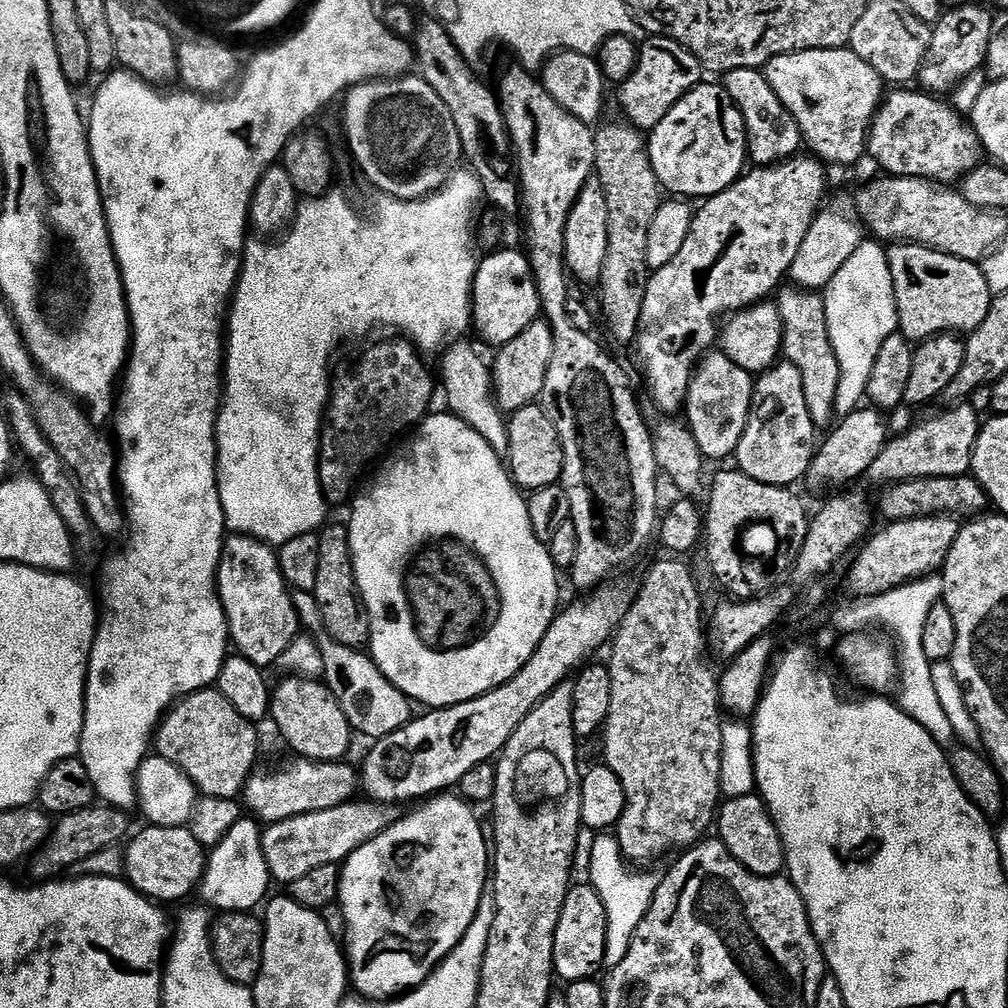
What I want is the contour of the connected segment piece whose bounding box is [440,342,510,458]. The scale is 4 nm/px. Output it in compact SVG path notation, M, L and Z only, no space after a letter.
M452 342L447 345L447 348L449 347L448 353L445 354L444 361L440 364L440 372L444 375L444 396L448 399L447 411L462 422L466 422L466 426L470 426L470 430L482 434L482 438L486 438L486 442L496 451L497 456L507 457L510 450L508 422L505 413L501 412L496 404L496 394L492 390L492 369L489 361L487 359L484 361L470 345L456 343L460 342Z

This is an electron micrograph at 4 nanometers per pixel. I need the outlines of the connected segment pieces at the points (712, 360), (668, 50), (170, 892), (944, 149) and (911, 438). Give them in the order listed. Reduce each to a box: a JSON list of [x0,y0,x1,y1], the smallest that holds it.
[[686,350,753,461],[619,36,702,130],[122,826,206,902],[866,87,986,182],[867,402,981,486]]

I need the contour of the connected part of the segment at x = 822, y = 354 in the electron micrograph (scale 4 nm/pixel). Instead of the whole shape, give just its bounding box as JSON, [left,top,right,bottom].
[774,286,840,426]

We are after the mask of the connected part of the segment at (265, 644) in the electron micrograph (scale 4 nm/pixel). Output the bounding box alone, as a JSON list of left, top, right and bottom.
[216,535,302,669]

